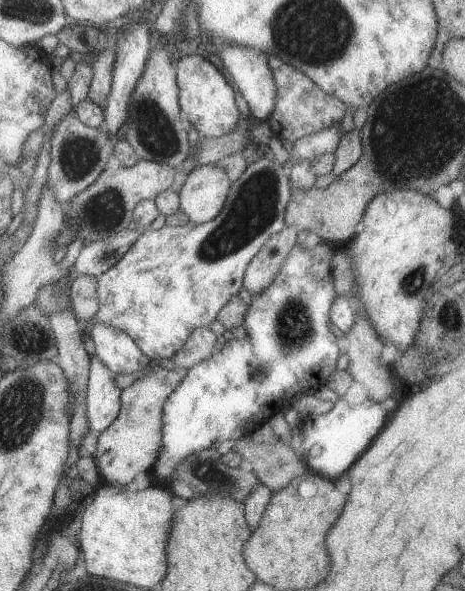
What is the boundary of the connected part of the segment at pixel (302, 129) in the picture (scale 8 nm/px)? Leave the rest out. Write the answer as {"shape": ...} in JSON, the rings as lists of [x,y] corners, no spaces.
{"shape":[[[269,55],[269,67],[275,79],[275,107],[273,113],[267,117],[267,125],[277,139],[294,143],[304,136],[340,124],[346,113],[343,101],[328,96],[307,75],[282,61],[277,55]]]}

